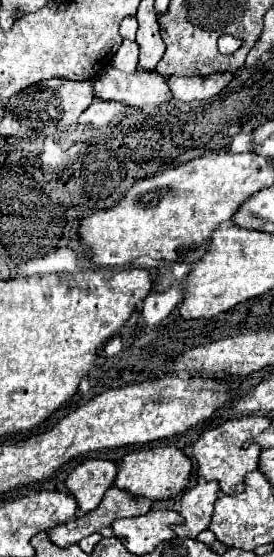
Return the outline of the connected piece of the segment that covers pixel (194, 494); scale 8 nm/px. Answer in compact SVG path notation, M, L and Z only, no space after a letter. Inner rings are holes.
M201 481L199 485L187 489L181 497L181 515L185 517L183 525L173 527L179 537L197 537L211 523L213 505L221 493L219 483Z

